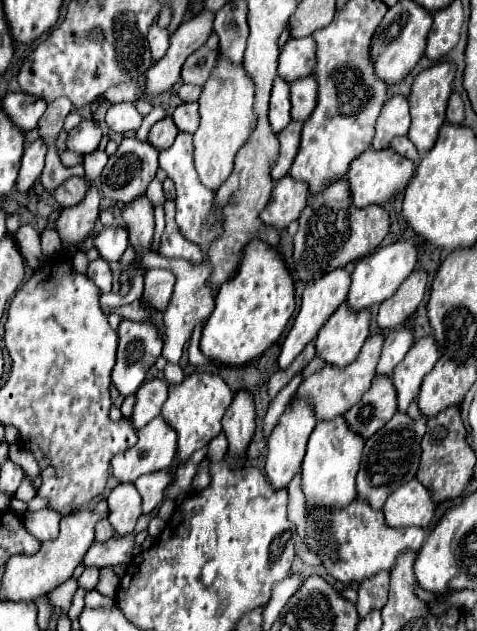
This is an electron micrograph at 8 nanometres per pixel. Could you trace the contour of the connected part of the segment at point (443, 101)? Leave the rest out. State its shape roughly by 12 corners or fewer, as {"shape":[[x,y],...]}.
{"shape":[[457,65],[421,71],[407,97],[407,137],[419,153],[435,145],[445,123]]}

